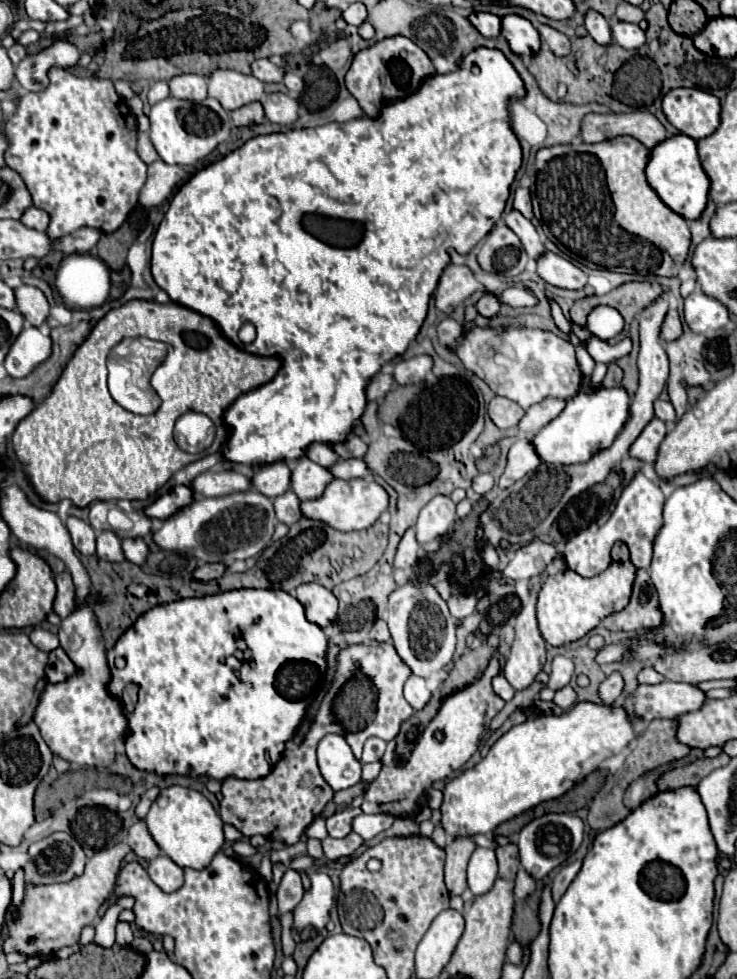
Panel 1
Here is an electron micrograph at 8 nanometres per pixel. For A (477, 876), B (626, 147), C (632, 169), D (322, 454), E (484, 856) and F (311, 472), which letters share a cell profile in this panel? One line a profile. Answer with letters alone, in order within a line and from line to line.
A E
B C
D
F

